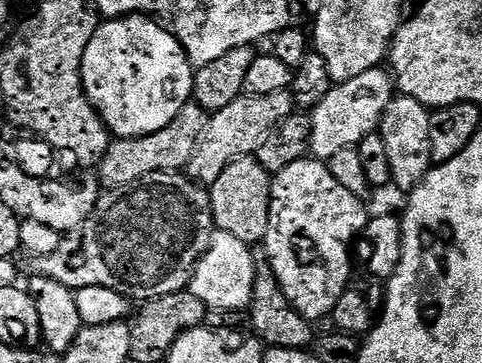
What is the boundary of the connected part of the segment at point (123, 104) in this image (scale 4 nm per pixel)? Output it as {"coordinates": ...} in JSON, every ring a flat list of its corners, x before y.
{"coordinates":[[124,16,96,26,83,53,83,91,115,138,136,138,161,132,192,101,195,71,187,51,166,25,151,16]]}

